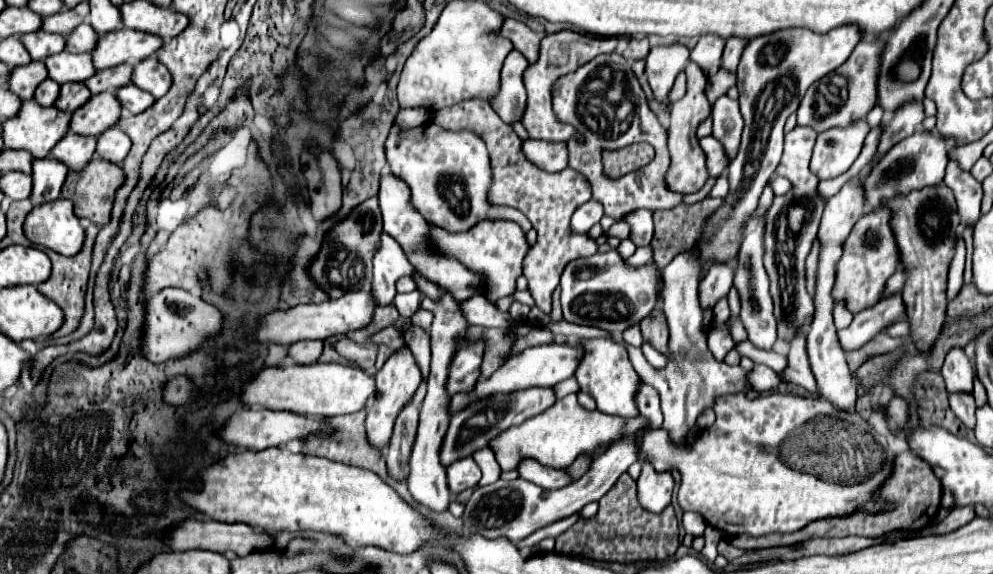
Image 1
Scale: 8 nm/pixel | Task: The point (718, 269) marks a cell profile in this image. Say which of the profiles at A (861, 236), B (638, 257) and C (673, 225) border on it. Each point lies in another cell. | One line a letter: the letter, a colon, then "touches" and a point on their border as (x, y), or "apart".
A: apart
B: apart
C: apart

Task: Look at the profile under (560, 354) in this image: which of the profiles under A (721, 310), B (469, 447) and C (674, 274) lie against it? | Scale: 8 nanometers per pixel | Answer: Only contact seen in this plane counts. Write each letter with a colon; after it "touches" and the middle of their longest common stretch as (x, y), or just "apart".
A: apart
B: touches (502, 392)
C: apart

